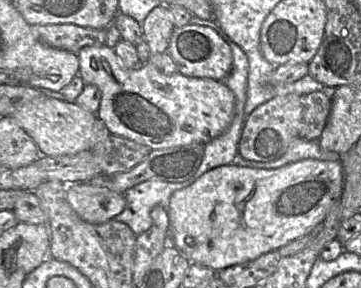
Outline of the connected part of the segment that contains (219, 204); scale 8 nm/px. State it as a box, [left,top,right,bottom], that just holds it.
[166,159,343,272]

